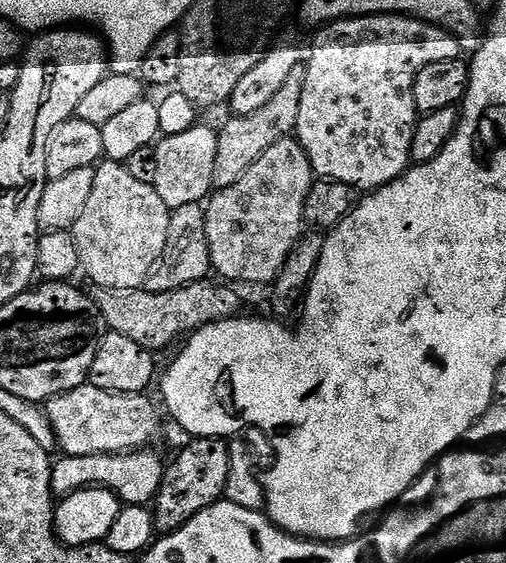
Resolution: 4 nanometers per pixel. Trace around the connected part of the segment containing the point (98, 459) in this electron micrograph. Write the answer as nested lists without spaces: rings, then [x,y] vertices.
[[[153,450],[112,452],[111,454],[87,454],[86,456],[60,457],[53,466],[53,495],[57,498],[70,496],[81,488],[110,488],[121,499],[122,505],[152,505],[165,477],[166,461],[161,461]]]

